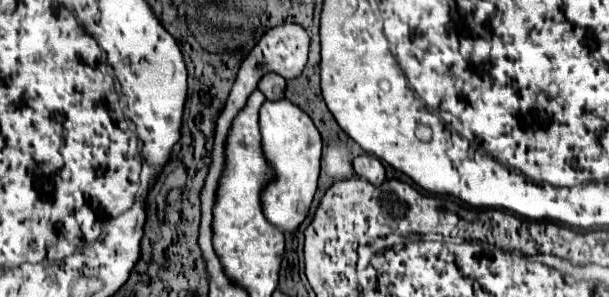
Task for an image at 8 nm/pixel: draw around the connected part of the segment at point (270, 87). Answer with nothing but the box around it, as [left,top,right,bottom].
[257,72,287,100]

